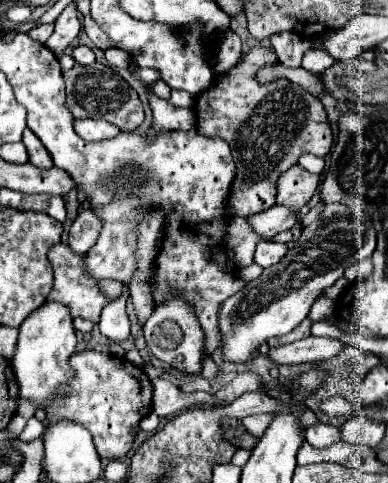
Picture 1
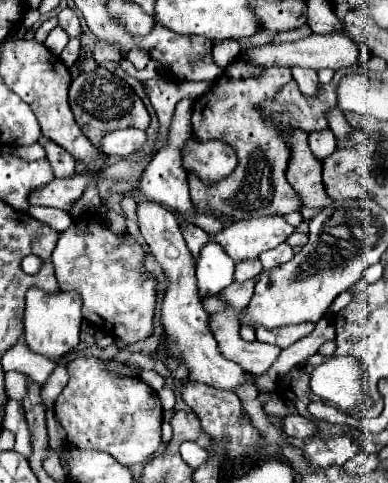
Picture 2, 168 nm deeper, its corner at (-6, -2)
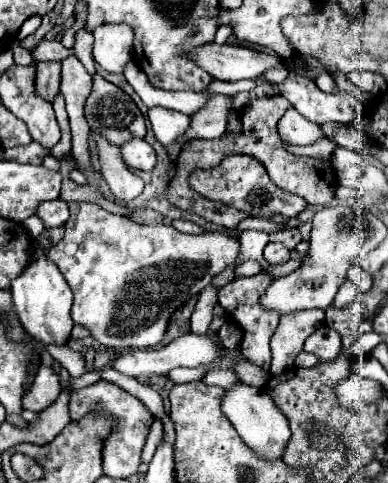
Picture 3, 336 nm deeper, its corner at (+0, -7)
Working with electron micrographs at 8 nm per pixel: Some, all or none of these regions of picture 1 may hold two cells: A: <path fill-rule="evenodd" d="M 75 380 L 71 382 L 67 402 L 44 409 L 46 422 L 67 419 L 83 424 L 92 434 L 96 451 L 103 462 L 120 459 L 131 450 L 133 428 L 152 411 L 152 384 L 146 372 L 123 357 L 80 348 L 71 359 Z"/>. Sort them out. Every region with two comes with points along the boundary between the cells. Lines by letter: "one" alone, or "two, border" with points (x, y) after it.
A: one

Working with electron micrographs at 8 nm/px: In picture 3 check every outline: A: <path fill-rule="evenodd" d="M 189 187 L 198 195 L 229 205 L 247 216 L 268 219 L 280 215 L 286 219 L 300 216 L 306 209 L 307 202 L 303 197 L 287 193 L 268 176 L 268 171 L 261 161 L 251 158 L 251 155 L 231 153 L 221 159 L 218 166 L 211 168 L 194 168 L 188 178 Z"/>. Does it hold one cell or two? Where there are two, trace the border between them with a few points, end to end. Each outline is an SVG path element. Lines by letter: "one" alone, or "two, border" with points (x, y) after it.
A: one

